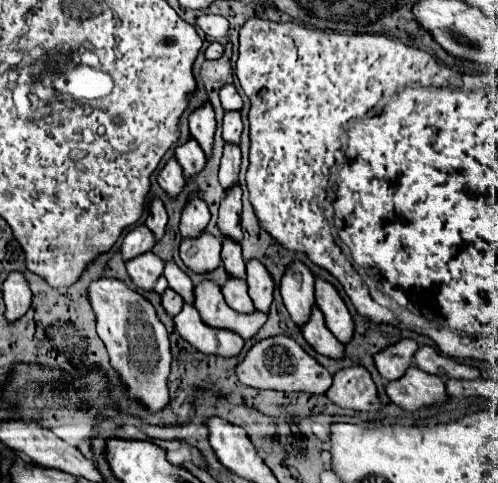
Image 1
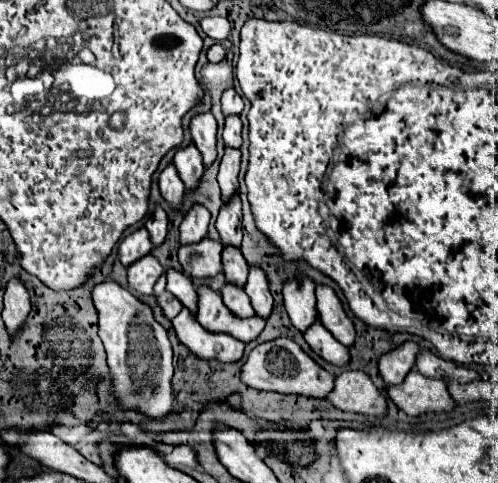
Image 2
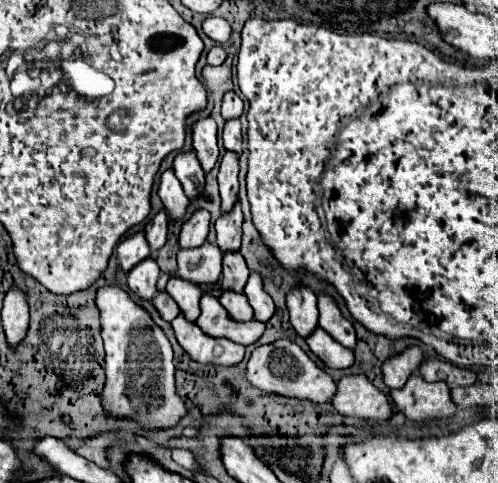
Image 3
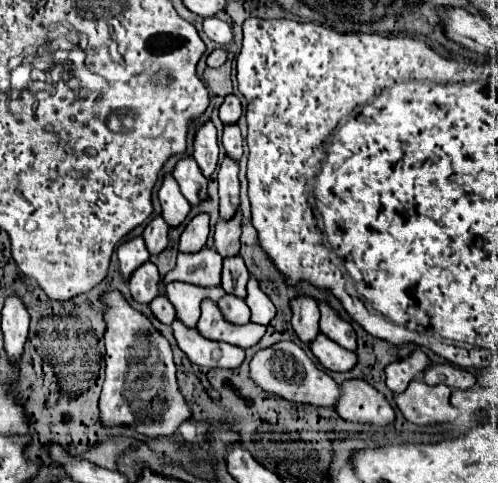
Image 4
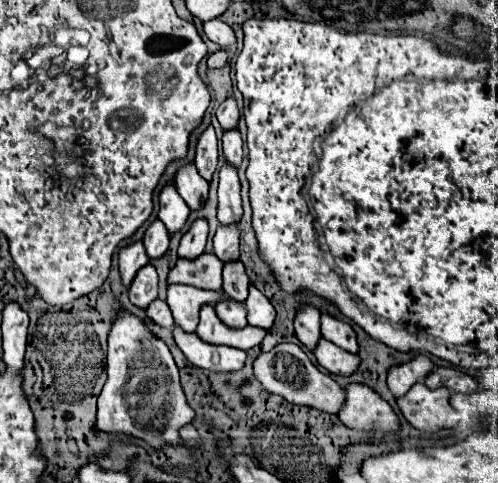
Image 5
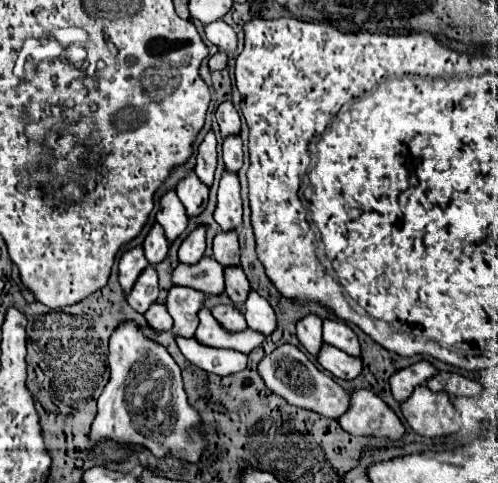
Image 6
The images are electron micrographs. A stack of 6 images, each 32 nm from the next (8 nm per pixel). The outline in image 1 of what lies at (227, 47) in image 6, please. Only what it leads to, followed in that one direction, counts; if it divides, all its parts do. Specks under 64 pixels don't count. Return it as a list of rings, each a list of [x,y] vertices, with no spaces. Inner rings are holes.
[[[212,14],[198,16],[198,18],[196,18],[196,24],[206,32],[206,36],[216,38],[216,40],[224,38],[224,36],[228,34],[228,28],[230,28],[230,24],[228,24],[226,18],[222,18],[222,16],[212,16]]]

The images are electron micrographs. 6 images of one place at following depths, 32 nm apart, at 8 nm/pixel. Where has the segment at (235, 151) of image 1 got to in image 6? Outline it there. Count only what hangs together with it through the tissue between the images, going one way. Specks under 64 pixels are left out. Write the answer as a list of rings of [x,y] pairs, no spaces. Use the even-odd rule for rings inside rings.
[[[224,172],[218,188],[218,206],[214,210],[214,220],[222,232],[238,230],[242,224],[242,200],[240,182],[236,174]]]

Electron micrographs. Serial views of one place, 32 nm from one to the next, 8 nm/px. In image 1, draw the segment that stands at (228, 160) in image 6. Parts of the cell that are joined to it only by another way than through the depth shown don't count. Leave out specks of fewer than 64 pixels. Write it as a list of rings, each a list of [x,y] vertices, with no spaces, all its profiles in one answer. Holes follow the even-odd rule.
[[[226,112],[224,114],[224,124],[222,124],[222,136],[228,144],[240,144],[240,134],[242,134],[242,120],[240,112]]]

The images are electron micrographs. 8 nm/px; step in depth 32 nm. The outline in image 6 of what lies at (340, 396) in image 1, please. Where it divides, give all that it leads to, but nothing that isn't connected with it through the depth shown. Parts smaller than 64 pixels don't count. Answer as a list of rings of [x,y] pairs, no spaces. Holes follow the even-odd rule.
[[[370,390],[350,394],[350,410],[340,418],[340,426],[354,436],[382,436],[402,440],[404,426],[400,418]]]

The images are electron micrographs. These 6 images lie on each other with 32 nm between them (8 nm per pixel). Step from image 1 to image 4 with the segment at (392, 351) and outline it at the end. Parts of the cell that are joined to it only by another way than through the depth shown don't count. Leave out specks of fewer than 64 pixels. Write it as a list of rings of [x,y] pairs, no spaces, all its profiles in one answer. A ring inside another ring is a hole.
[[[418,348],[410,354],[410,358],[394,362],[386,366],[386,386],[394,392],[400,394],[408,388],[408,384],[416,378],[422,378],[424,370],[430,366],[428,356]]]

